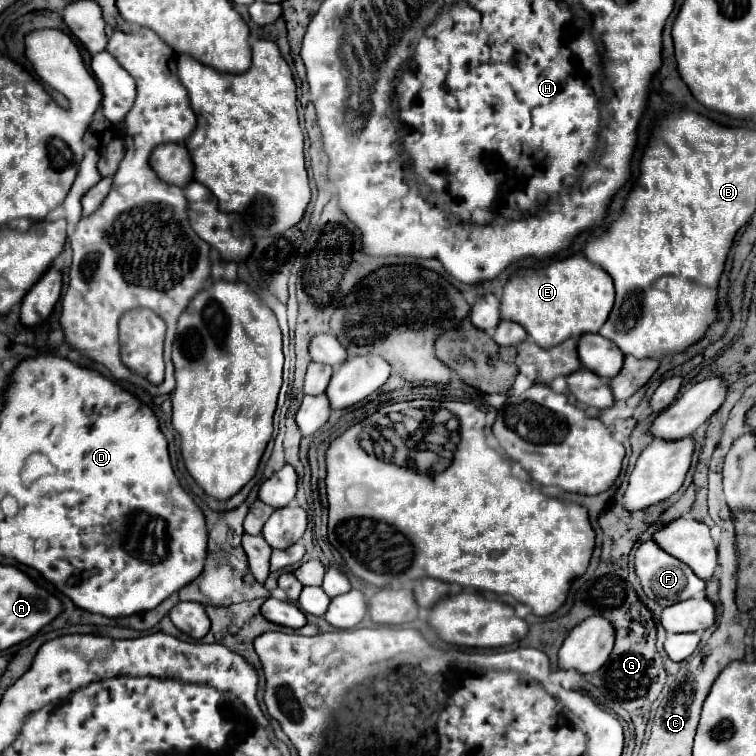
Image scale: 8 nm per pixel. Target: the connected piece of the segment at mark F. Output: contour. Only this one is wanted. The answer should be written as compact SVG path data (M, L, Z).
M646 541L636 549L634 567L636 567L636 575L638 575L640 583L642 583L644 593L650 599L658 601L662 607L670 607L672 603L678 603L678 601L684 601L684 599L700 597L706 591L706 583L702 579L698 579L694 575L694 571L686 563L682 563L680 559L668 555L654 541Z

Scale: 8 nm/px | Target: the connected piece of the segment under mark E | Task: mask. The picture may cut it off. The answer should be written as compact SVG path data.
M582 255L560 259L544 269L518 271L504 285L500 315L526 329L532 341L544 349L552 349L566 339L598 333L606 323L614 305L614 287L606 271L588 263Z

